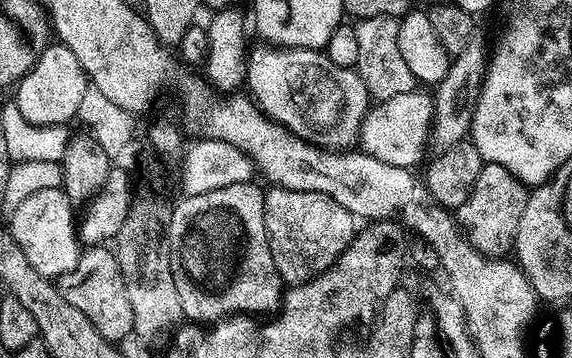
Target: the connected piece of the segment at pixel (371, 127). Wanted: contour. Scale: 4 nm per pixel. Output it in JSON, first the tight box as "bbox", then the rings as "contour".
{"bbox":[361,90,433,169],"contour":[[[415,90],[379,100],[362,119],[361,151],[372,158],[380,158],[380,162],[388,162],[388,166],[413,169],[414,163],[422,156],[422,150],[424,152],[427,149],[432,122],[433,102],[429,91]]]}

